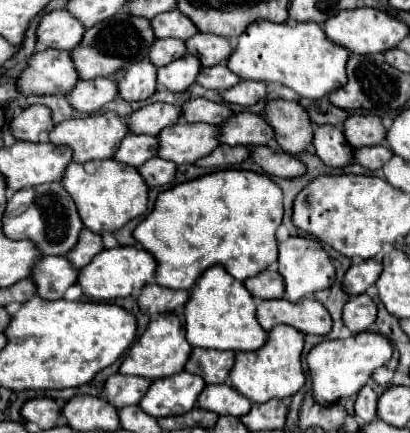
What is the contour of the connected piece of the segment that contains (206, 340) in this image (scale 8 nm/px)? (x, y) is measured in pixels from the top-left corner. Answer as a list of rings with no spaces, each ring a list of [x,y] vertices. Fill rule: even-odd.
[[[223,265],[207,269],[191,289],[191,297],[185,305],[185,331],[187,341],[193,347],[221,351],[257,351],[267,341],[267,331],[263,331],[257,321],[257,305],[253,295],[241,281],[235,281]]]

